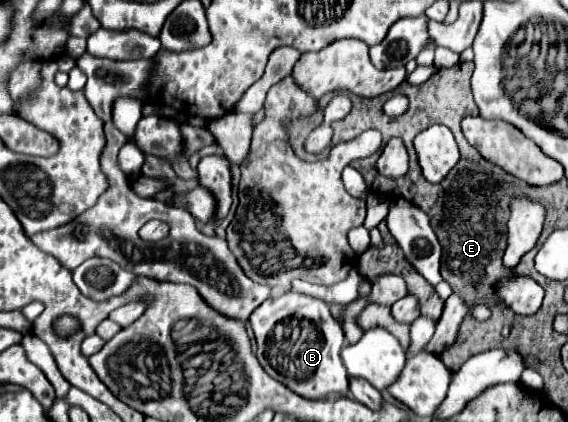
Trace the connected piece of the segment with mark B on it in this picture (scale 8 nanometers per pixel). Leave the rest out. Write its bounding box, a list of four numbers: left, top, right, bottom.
[250,292,348,400]

